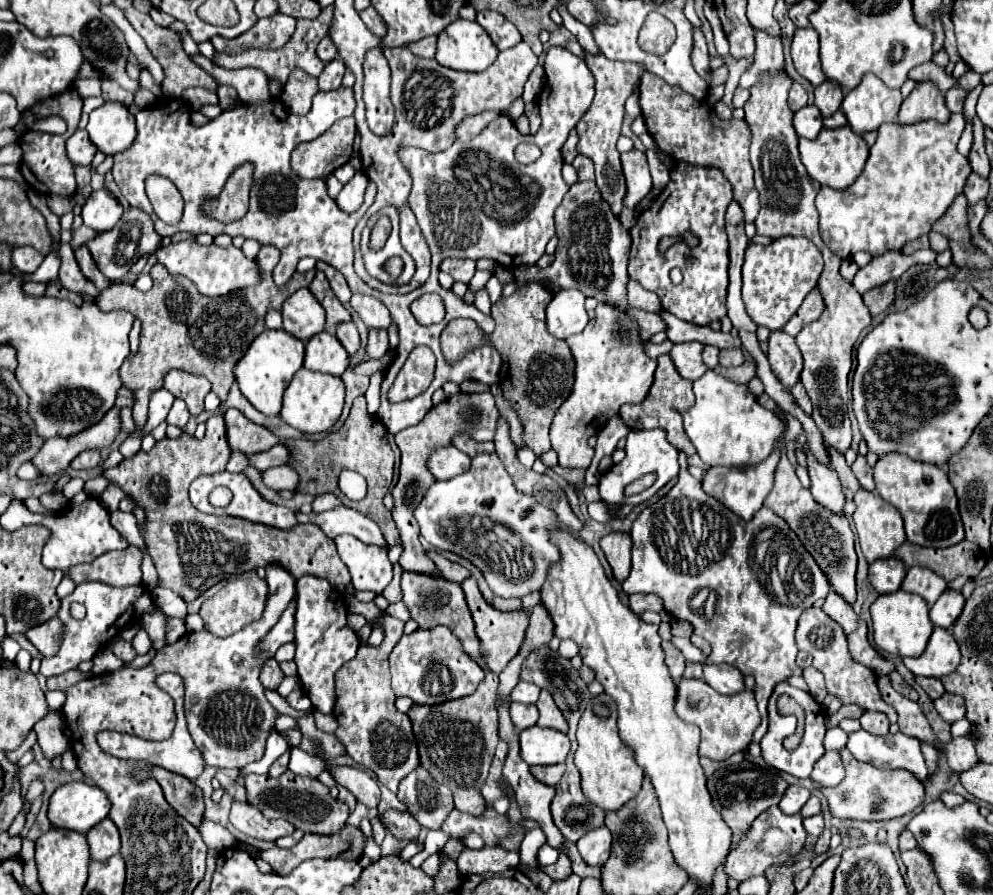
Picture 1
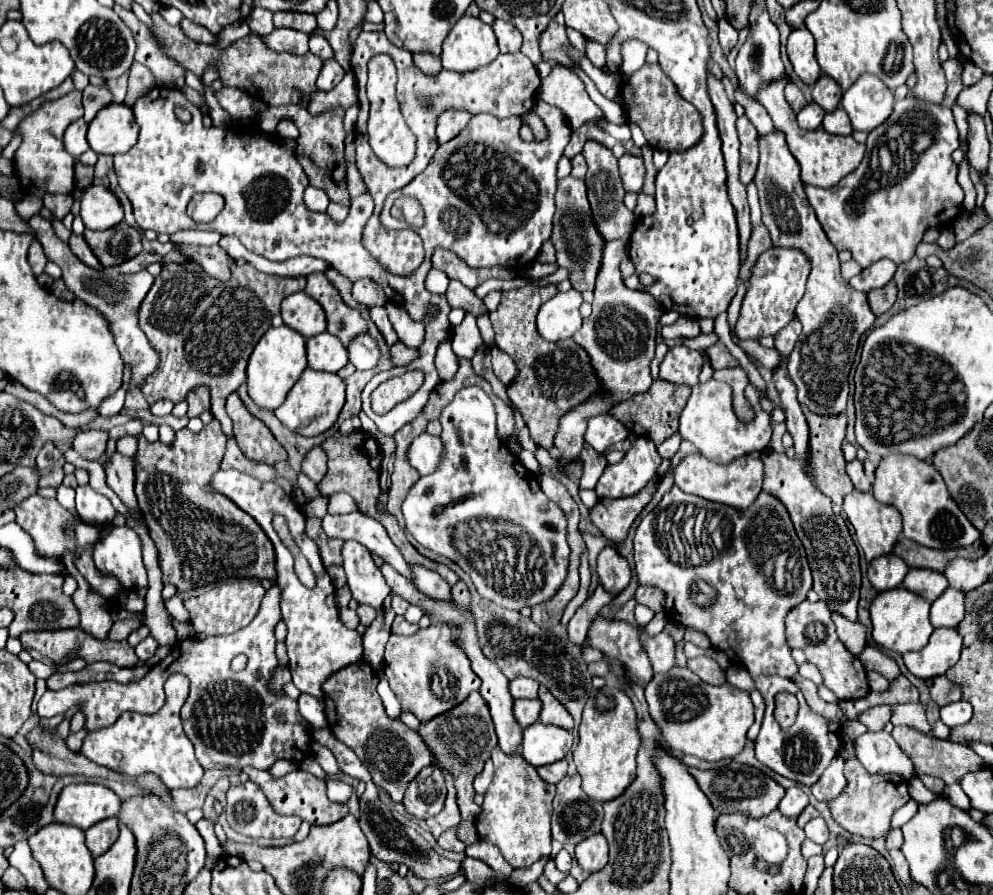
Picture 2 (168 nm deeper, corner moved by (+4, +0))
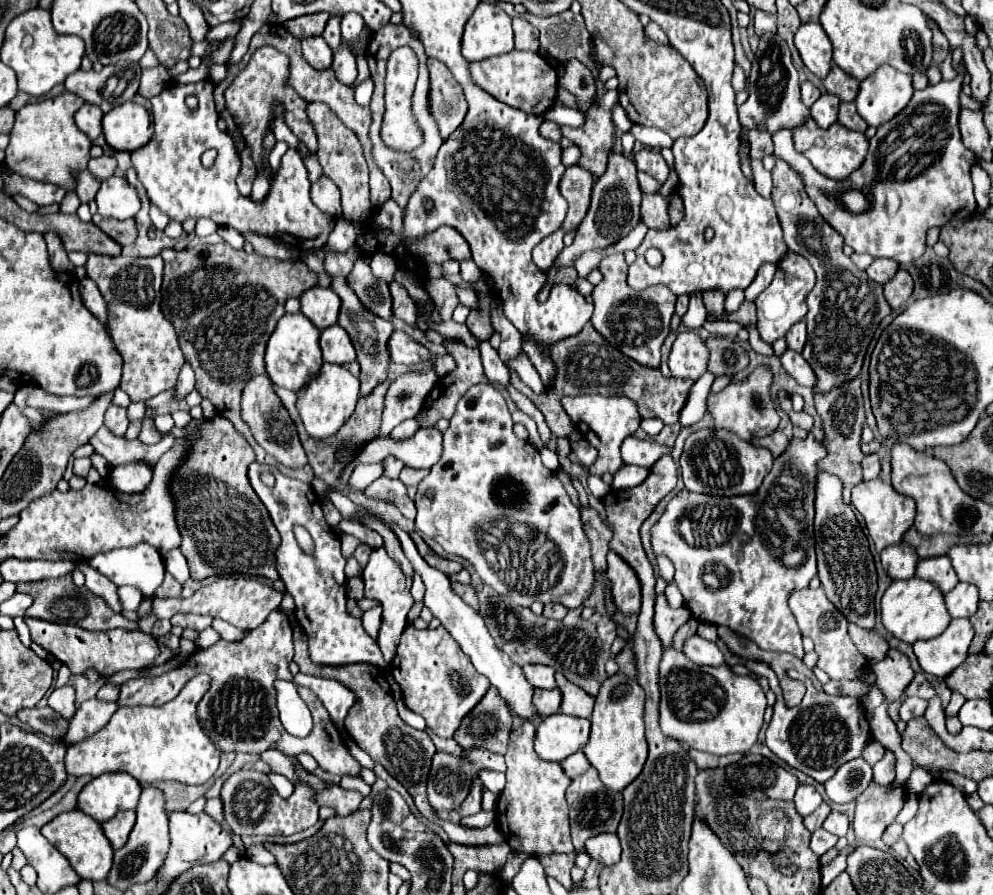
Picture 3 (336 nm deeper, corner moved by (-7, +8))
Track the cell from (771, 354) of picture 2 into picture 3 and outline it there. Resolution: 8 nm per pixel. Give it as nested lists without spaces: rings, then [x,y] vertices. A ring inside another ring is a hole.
[[[786,348],[786,352],[780,356],[780,362],[782,362],[782,368],[784,368],[798,384],[808,386],[808,388],[814,386],[816,376],[814,376],[810,364],[806,364],[806,360],[804,360],[798,352]]]

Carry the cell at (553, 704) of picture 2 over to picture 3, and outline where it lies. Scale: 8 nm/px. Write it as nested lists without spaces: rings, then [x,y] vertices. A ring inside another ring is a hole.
[[[556,672],[556,684],[562,692],[562,712],[572,714],[572,716],[580,716],[580,718],[590,718],[594,698],[588,696],[582,688],[568,682],[560,672]]]

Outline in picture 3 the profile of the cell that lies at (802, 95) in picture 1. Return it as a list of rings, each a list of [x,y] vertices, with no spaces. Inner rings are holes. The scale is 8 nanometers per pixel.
[[[804,82],[800,88],[802,88],[802,102],[810,108],[810,106],[818,100],[820,90],[818,90],[814,84],[810,84],[810,82]]]

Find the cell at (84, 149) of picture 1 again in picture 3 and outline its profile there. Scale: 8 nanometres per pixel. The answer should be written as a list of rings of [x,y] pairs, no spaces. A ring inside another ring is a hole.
[[[84,104],[76,116],[76,126],[90,138],[90,140],[96,140],[100,134],[102,134],[102,128],[100,128],[100,120],[102,120],[102,110],[94,104]]]

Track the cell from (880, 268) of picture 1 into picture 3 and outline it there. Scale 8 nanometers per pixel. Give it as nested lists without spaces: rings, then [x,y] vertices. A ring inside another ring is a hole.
[[[878,258],[866,268],[866,274],[878,284],[886,284],[896,272],[898,272],[898,264],[888,258]]]

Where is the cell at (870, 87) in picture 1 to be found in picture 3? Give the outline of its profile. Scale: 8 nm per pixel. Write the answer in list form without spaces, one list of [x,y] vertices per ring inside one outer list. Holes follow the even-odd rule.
[[[882,64],[858,90],[858,114],[870,124],[880,126],[894,118],[912,98],[912,76]]]

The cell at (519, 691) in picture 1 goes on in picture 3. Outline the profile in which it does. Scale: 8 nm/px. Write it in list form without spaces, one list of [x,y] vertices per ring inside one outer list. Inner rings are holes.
[[[528,664],[522,668],[526,672],[526,680],[530,680],[530,684],[534,688],[554,688],[556,682],[554,682],[554,668],[550,666],[542,666],[542,664]]]

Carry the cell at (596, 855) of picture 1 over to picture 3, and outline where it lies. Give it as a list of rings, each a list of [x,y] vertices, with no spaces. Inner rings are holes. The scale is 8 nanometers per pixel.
[[[610,832],[598,834],[586,840],[586,852],[590,858],[594,858],[604,866],[616,864],[620,860],[620,840],[616,834],[610,834]]]

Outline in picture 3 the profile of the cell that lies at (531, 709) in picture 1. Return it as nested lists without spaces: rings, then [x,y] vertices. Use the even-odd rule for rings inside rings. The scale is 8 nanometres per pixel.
[[[558,688],[552,690],[534,690],[534,708],[536,712],[546,718],[550,714],[556,714],[560,710],[560,702],[562,702],[562,694]]]

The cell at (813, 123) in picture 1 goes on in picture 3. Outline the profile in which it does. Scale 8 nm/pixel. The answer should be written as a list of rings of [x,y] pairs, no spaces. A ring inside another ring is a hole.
[[[822,94],[810,108],[810,116],[816,120],[816,124],[820,128],[828,128],[830,124],[836,122],[838,116],[838,96],[830,96],[830,94]]]

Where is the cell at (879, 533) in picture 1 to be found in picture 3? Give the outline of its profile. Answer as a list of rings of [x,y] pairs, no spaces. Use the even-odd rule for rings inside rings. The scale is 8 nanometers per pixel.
[[[880,478],[871,481],[862,481],[852,489],[852,505],[864,516],[864,522],[868,526],[868,534],[876,544],[876,550],[882,552],[890,544],[902,542],[904,532],[912,526],[916,506],[914,500],[898,494],[890,484],[886,484]]]

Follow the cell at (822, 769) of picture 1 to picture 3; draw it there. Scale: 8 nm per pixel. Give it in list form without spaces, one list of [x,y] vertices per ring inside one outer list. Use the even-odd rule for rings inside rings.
[[[864,758],[850,760],[838,768],[838,772],[824,782],[826,794],[836,804],[846,804],[856,800],[858,794],[866,790],[872,780],[872,766]]]

